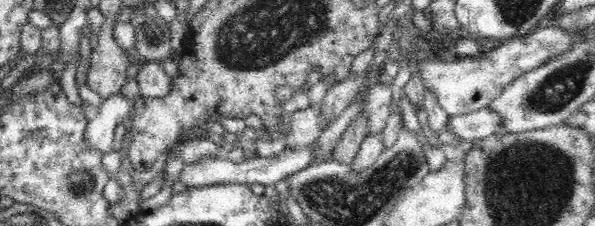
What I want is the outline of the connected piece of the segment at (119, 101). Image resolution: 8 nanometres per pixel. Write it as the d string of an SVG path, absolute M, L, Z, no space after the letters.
M122 93L103 99L98 114L88 120L84 141L90 147L96 147L103 153L112 149L112 137L116 126L123 118L128 118L136 106L136 100L129 100Z

